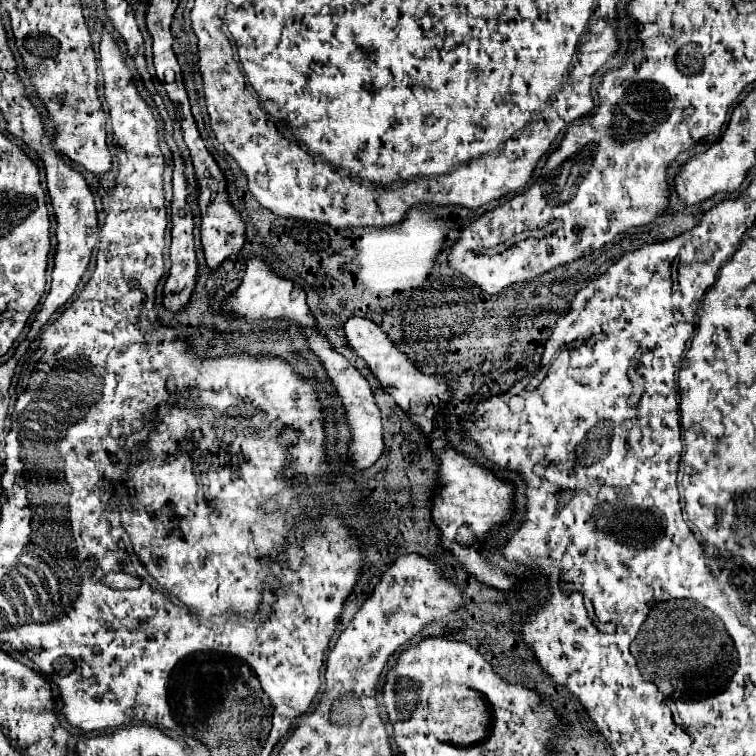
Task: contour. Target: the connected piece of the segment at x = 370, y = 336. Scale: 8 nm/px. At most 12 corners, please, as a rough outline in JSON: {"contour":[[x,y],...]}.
{"contour":[[367,318],[343,324],[347,348],[381,388],[419,422],[443,378],[421,374]]}

